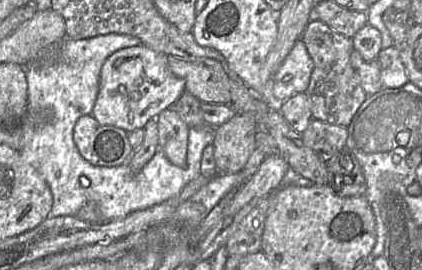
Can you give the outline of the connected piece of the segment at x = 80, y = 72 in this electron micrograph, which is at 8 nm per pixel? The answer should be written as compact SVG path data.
M110 33L87 39L65 37L53 49L45 52L34 62L25 67L27 79L27 103L33 108L47 108L52 112L52 119L44 127L34 133L28 143L20 150L23 159L34 167L47 183L52 194L52 208L49 217L76 216L87 202L95 202L99 208L99 216L103 221L119 220L132 212L144 210L160 204L176 196L183 187L196 179L200 173L201 157L204 148L212 144L215 127L190 127L188 132L186 166L173 165L158 147L151 160L139 171L134 172L128 163L115 167L93 166L80 155L73 141L73 128L81 116L91 114L99 91L100 71L105 60L114 52L140 44L137 37Z

